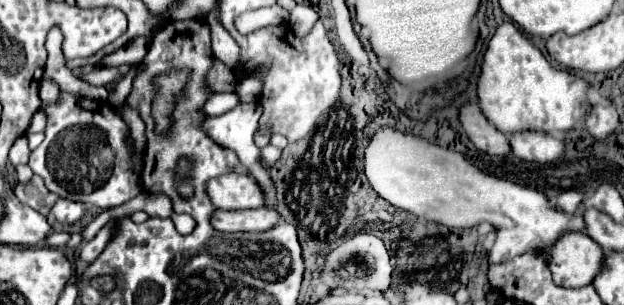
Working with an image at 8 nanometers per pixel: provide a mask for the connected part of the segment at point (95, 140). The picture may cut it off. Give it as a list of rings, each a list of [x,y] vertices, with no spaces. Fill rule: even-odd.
[[[62,93],[60,101],[56,105],[44,107],[46,113],[46,139],[40,143],[38,149],[30,155],[30,169],[40,175],[46,183],[46,187],[56,193],[58,197],[80,201],[84,205],[96,205],[100,209],[110,209],[116,205],[122,205],[136,197],[142,191],[140,177],[132,171],[130,161],[130,147],[126,143],[128,125],[112,111],[110,103],[106,101],[94,101],[88,97],[80,97],[74,93]]]

